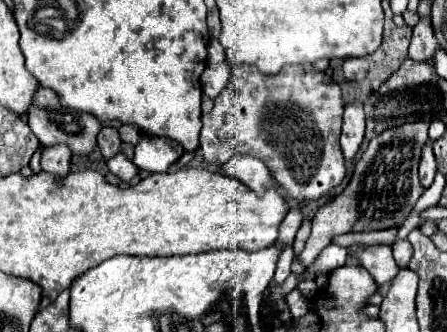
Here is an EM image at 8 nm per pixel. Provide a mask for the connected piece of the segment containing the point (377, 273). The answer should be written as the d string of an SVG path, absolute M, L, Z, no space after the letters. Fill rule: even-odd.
M380 244L372 246L372 260L360 260L360 266L366 268L376 282L390 282L398 274L398 264L392 256L392 246Z

